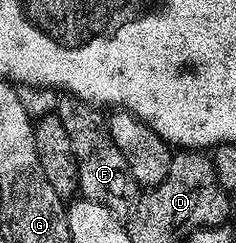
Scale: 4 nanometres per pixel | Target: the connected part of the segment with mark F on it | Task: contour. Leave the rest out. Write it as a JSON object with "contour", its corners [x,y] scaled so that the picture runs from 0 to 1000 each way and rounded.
{"contour":[[[292,387],[254,403],[242,465],[258,481],[258,514],[275,514],[275,547],[292,547],[292,597],[309,597],[347,815],[411,827],[508,893],[534,889],[585,827],[597,774],[564,712],[547,712],[547,675],[530,646],[513,646],[513,613],[479,597],[458,477],[407,428],[364,424],[356,407],[322,407]]]}

